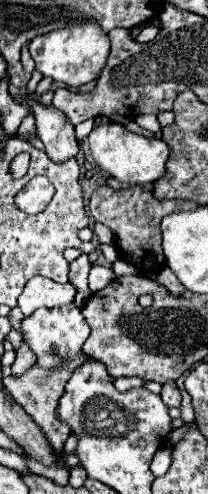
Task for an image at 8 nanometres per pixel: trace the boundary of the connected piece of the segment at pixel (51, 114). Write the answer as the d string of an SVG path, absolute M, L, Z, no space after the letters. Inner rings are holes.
M40 102L32 104L32 112L36 118L36 130L40 140L44 142L46 154L52 162L68 162L76 158L80 148L74 134L74 126L68 118L56 108L44 108Z

